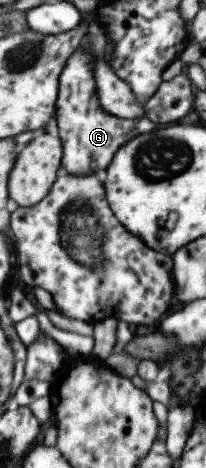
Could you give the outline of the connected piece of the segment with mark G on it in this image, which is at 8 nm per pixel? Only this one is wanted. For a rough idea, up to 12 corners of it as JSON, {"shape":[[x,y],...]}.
{"shape":[[93,57],[65,61],[53,122],[69,175],[102,174],[131,137],[155,127],[97,100]]}

